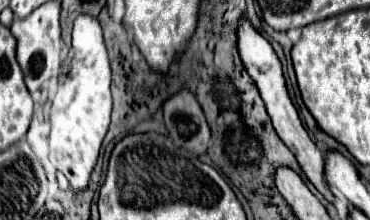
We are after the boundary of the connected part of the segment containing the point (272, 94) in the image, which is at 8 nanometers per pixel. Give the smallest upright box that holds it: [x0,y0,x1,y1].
[238,18,334,204]

